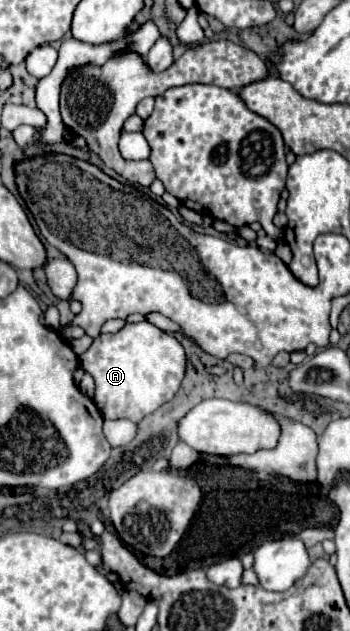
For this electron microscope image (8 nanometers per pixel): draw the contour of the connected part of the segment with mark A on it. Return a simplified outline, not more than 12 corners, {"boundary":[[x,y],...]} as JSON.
{"boundary":[[149,322],[97,336],[79,362],[105,420],[143,420],[185,374]]}

